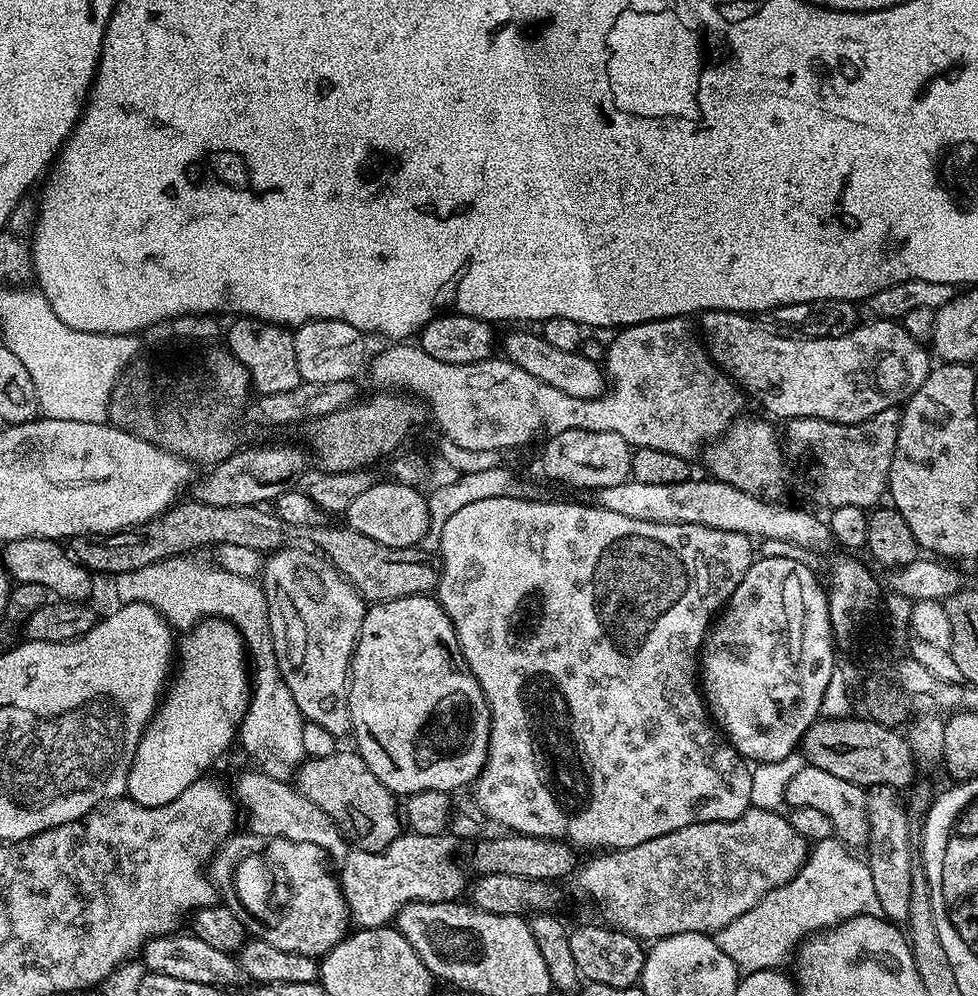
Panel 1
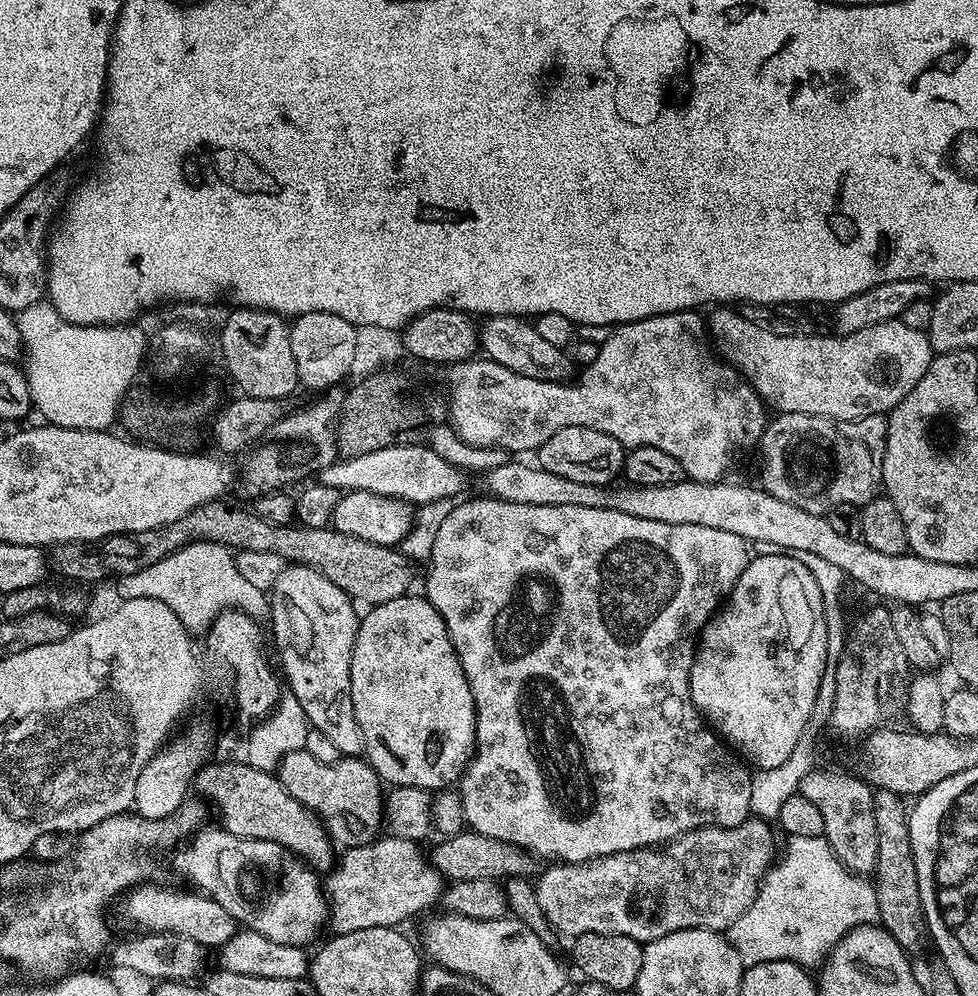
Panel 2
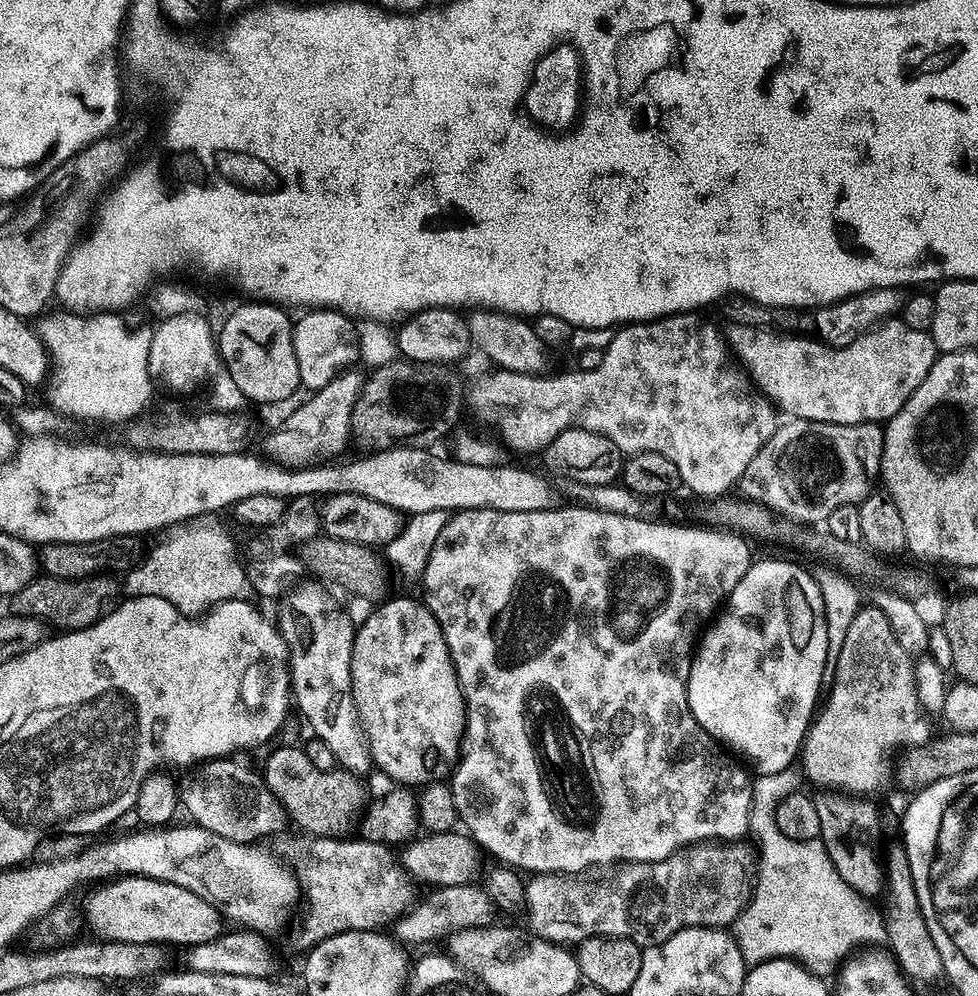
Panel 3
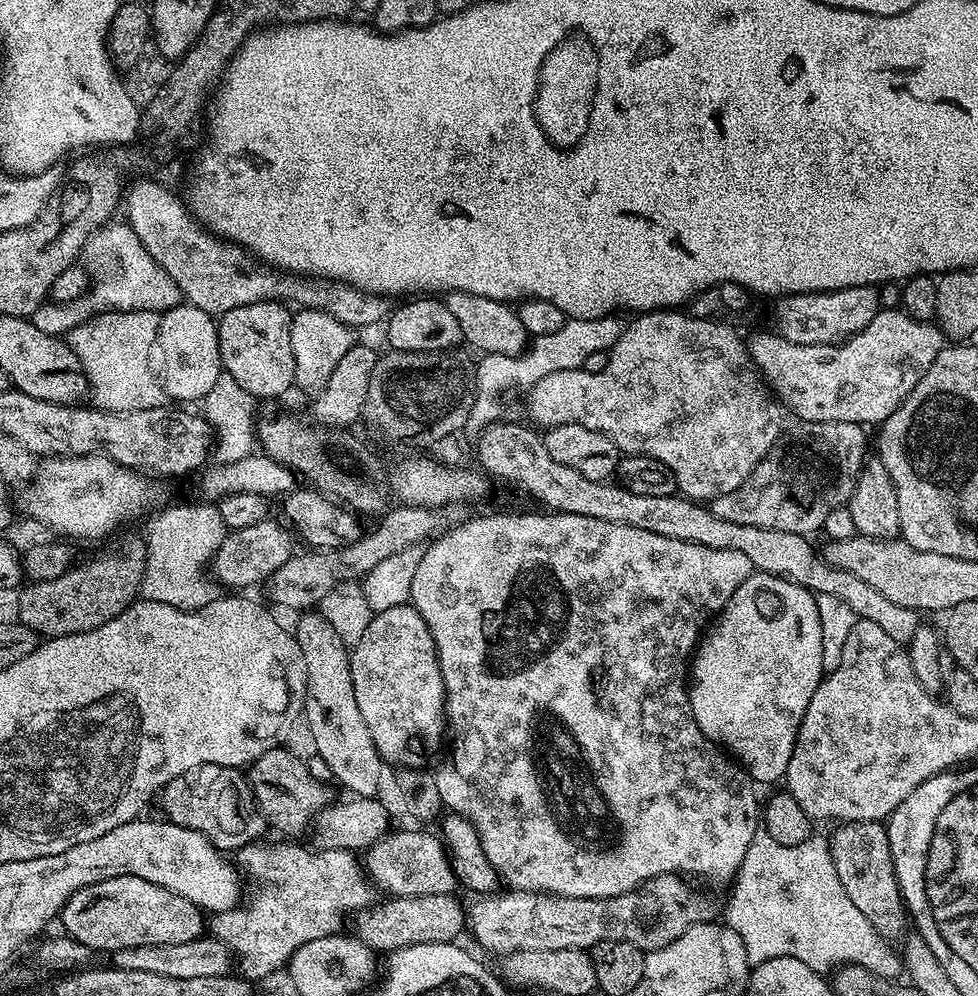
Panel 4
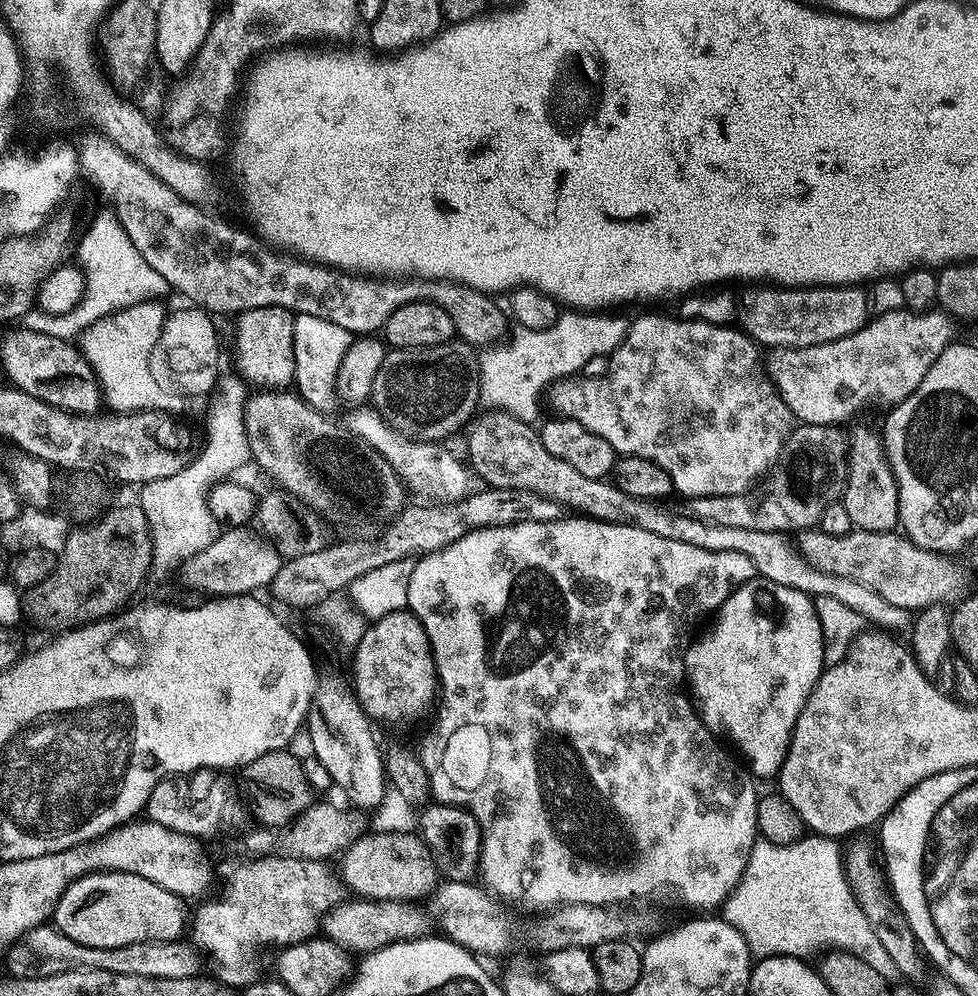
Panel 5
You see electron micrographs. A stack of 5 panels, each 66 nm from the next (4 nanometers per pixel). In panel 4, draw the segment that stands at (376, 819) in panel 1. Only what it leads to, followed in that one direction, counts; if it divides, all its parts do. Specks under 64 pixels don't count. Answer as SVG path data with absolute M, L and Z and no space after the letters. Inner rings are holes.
M271 747L266 754L262 754L257 760L252 761L246 772L248 785L252 787L252 793L256 799L256 805L260 808L260 813L271 827L273 824L280 832L300 832L305 827L305 831L315 821L316 815L323 808L328 807L333 799L332 792L328 789L329 785L325 781L314 778L310 774L308 765L303 759L299 760L294 753L287 752L286 749L280 747Z

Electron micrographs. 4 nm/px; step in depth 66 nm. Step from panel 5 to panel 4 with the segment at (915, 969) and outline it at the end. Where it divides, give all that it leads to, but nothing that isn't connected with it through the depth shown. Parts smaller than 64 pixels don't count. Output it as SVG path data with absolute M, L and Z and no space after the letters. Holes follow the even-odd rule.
M867 820L833 828L836 829L830 835L830 851L834 868L838 870L838 878L842 882L842 890L850 894L850 902L854 902L854 906L866 914L866 922L878 930L883 940L903 941L910 916L900 895L900 883L896 880L887 827L879 820Z

